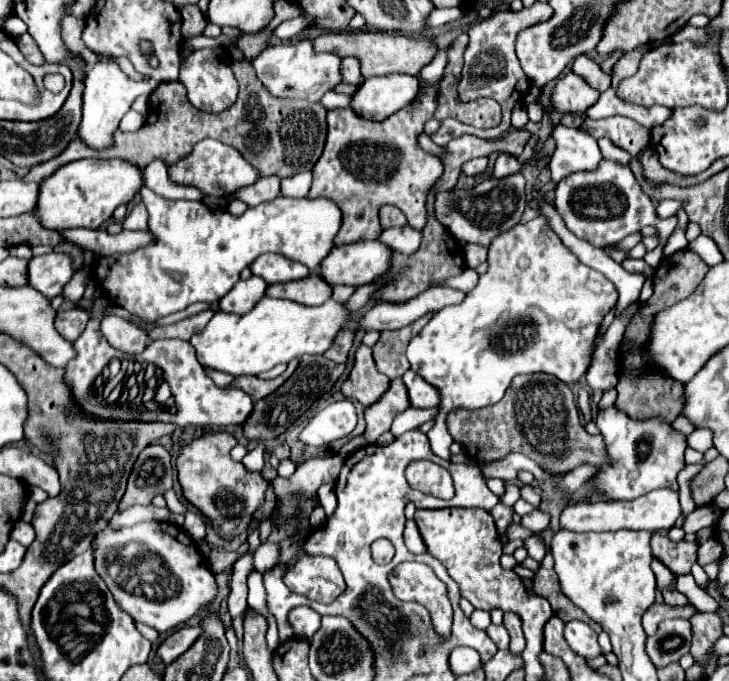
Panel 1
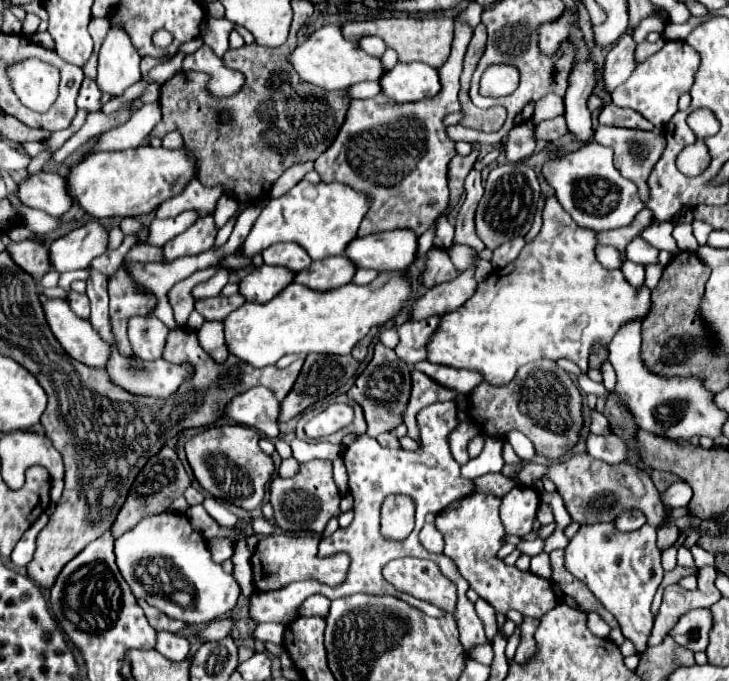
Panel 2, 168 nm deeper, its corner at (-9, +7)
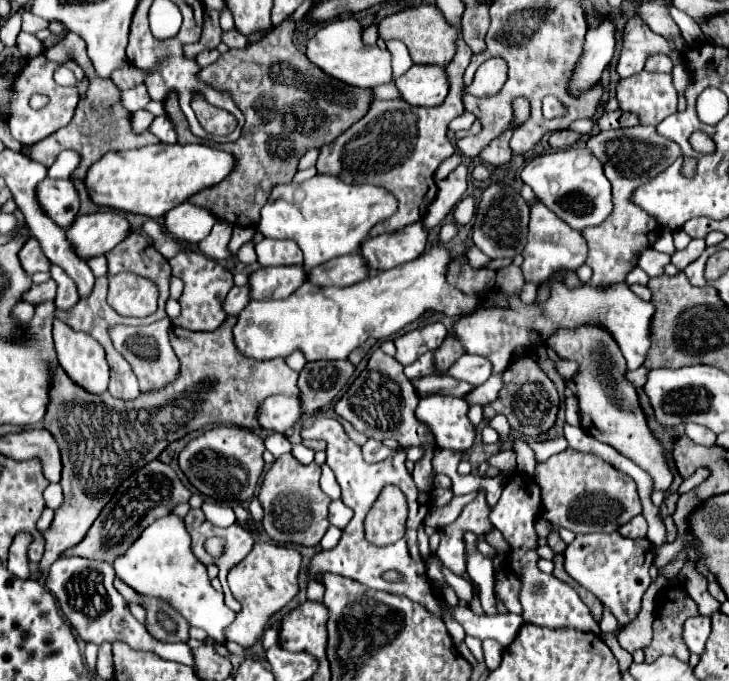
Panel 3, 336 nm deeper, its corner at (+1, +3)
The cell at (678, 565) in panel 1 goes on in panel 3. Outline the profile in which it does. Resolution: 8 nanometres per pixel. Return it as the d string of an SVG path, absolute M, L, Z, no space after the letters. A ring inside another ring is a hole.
M571 448L551 456L547 462L537 464L535 482L541 488L543 498L543 518L559 528L567 528L575 534L587 532L615 532L619 526L641 514L641 500L637 494L637 484L627 474L615 470L601 458L591 454L581 454Z

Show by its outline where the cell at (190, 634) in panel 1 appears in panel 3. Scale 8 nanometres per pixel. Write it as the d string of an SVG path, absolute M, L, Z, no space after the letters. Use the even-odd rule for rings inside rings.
M255 544L251 552L231 568L227 582L234 597L241 603L241 612L235 616L233 624L225 628L227 642L237 642L239 646L253 646L263 632L269 618L287 606L297 594L297 574L301 570L301 554L295 548L277 544Z

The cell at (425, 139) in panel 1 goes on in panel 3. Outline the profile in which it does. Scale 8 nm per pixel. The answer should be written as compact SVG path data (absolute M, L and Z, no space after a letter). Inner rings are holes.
M459 164L445 180L441 180L437 184L439 192L437 192L433 204L429 206L427 216L423 218L423 226L427 230L441 224L445 220L445 216L455 208L455 204L463 198L465 190L467 190L467 176L469 176L467 166Z

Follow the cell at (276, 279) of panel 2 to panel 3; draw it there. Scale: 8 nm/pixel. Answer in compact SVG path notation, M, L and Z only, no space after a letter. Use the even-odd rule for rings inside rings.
M281 266L281 268L259 268L249 274L249 296L251 300L287 298L305 282L303 266Z

